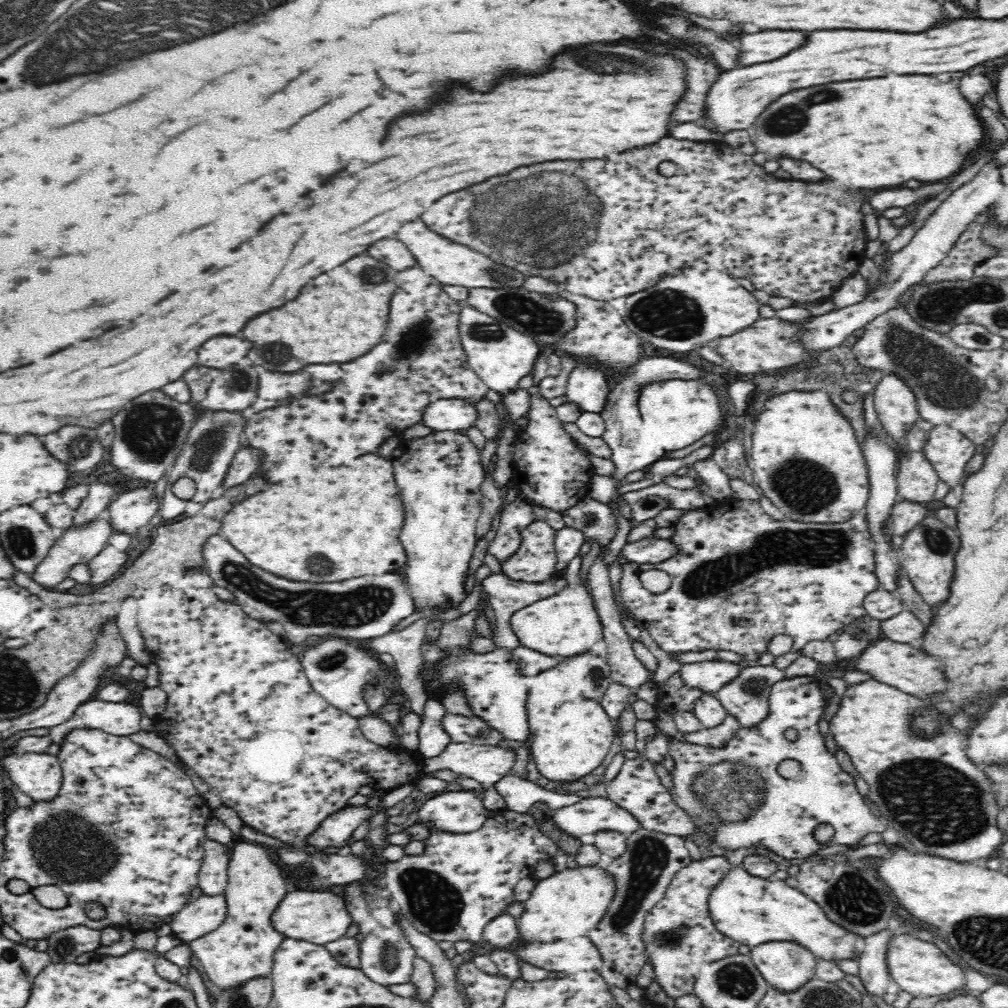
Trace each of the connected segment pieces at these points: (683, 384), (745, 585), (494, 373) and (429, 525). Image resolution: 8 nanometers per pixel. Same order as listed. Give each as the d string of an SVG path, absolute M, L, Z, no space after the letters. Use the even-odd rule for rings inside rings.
M703 379L668 380L651 384L650 388L643 391L640 402L644 424L654 428L656 438L668 452L688 448L705 436L717 432L722 425L722 406L714 391Z
M734 496L728 499L719 500L711 507L703 509L693 509L685 512L681 518L674 523L676 534L670 539L674 539L680 547L680 552L674 554L672 558L659 563L638 563L628 561L622 566L622 578L620 578L620 596L626 608L638 622L638 626L645 628L654 638L658 648L673 656L686 654L686 652L704 652L704 650L732 650L744 656L748 654L760 654L767 652L770 641L778 634L787 634L794 638L792 650L800 651L808 642L814 640L834 639L838 630L848 626L855 618L866 614L863 607L863 600L869 592L874 592L880 588L880 583L873 567L873 540L869 536L867 522L865 522L865 511L862 510L855 514L848 522L843 523L805 523L786 519L778 521L772 519L764 513L758 500L739 500ZM645 570L662 570L671 578L670 588L663 593L656 594L649 591L642 585L640 573Z
M466 306L461 308L459 339L470 369L487 384L489 389L502 395L508 395L518 389L519 381L526 374L533 372L536 357L540 354L536 341L531 336L498 322L496 318L476 312L476 308L466 308Z
M438 431L426 437L411 440L402 439L397 448L388 458L396 464L396 482L404 500L406 520L400 532L400 542L406 550L406 564L398 570L404 579L405 587L412 597L416 612L444 612L458 610L462 602L470 596L470 588L466 580L470 574L470 562L475 558L475 548L478 542L476 522L482 513L481 484L485 479L485 471L480 463L480 455L468 436Z

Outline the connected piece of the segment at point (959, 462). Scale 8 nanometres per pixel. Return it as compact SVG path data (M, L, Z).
M954 426L933 428L925 440L923 455L934 467L939 479L958 485L968 461L974 456L976 446Z

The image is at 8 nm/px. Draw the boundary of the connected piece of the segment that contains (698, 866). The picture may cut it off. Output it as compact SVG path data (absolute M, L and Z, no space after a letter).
M722 856L694 861L690 864L690 867L684 868L668 885L663 900L660 900L660 903L657 903L656 907L648 912L646 920L644 920L644 941L646 941L648 961L654 963L657 982L674 999L686 994L692 994L694 981L698 973L700 973L701 964L704 961L718 960L738 953L738 947L741 944L718 931L718 927L714 924L714 919L711 916L710 896L714 892L714 888L722 883L733 869L734 866L728 862L726 857Z

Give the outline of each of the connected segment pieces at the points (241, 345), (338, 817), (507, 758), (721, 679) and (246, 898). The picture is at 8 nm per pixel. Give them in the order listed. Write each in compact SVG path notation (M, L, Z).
M218 336L204 342L198 350L198 364L206 368L226 370L226 366L236 364L248 352L248 342L232 336Z
M346 805L325 818L316 830L306 837L306 846L313 846L318 850L335 847L345 852L354 830L362 826L372 816L372 812L374 809L370 806Z
M452 742L447 744L446 748L438 756L424 758L421 768L424 773L434 773L437 770L450 770L454 774L473 778L481 786L480 790L482 796L485 797L483 798L485 806L491 813L496 813L497 811L504 811L506 804L503 797L498 794L494 784L502 780L504 776L510 774L514 762L514 752L511 748Z
M702 661L682 665L680 673L686 685L716 694L720 688L737 680L744 668L734 662Z
M244 840L231 844L229 882L223 893L228 902L228 915L216 930L186 944L220 991L236 991L252 980L270 978L275 952L286 938L274 927L273 915L290 888L280 866L272 862L266 849L267 846Z

